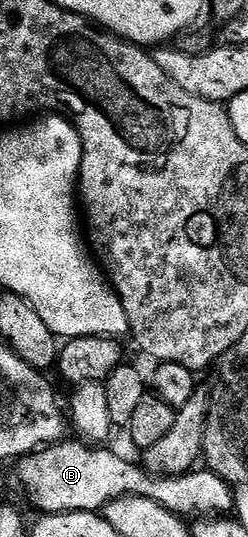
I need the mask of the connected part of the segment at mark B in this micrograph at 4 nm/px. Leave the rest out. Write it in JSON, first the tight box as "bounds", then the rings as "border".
{"bounds":[16,439,232,519],"border":[[[64,439],[16,462],[17,475],[30,501],[42,514],[93,513],[102,510],[108,501],[122,497],[148,497],[180,519],[211,519],[232,512],[232,486],[216,473],[190,471],[178,477],[154,477],[136,462],[135,466],[103,449],[107,447],[86,447],[75,441]]]}

